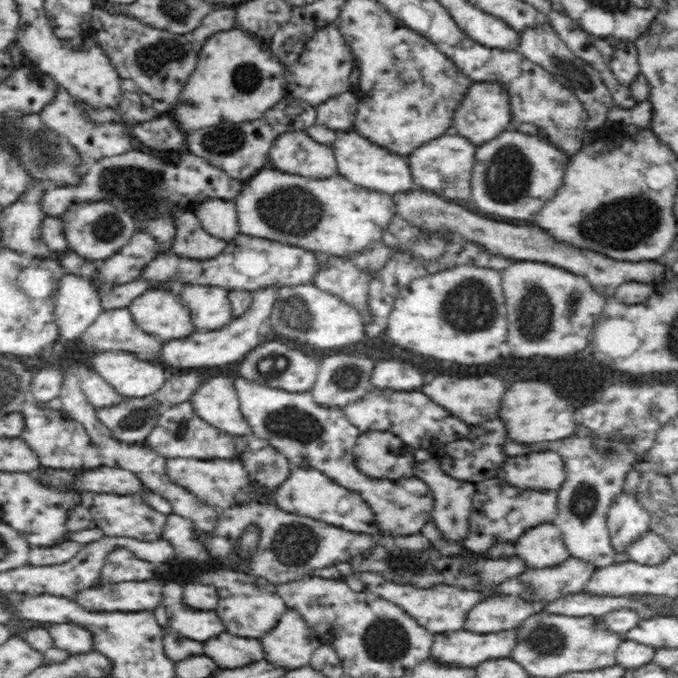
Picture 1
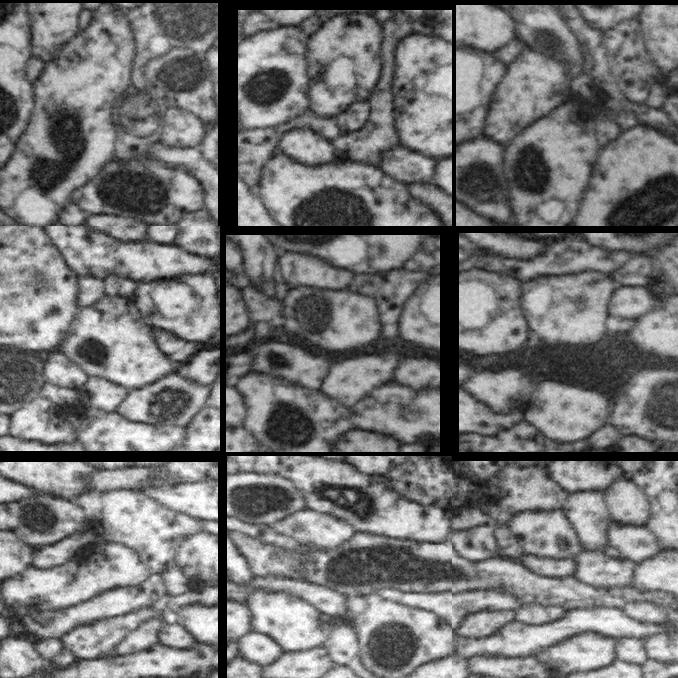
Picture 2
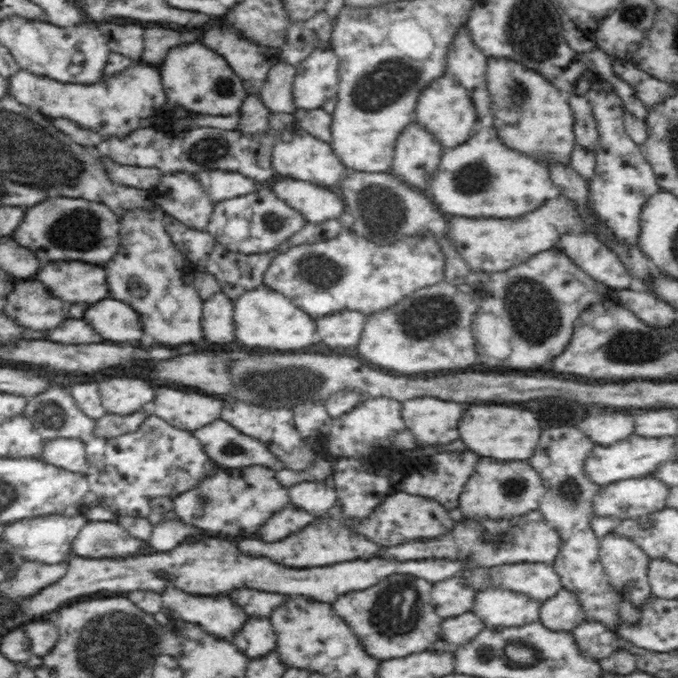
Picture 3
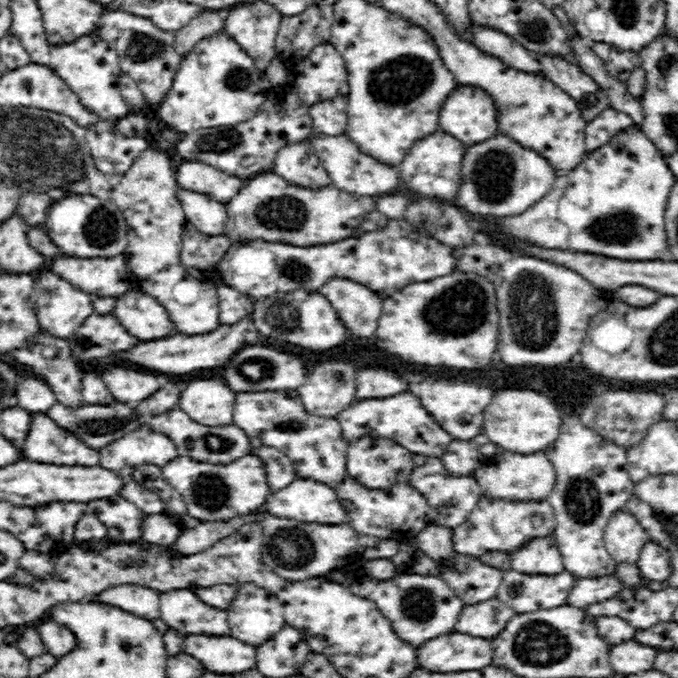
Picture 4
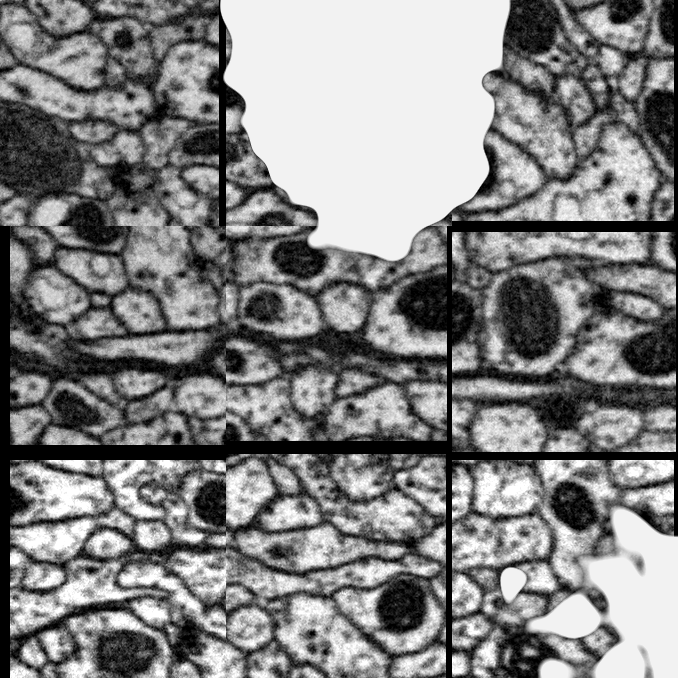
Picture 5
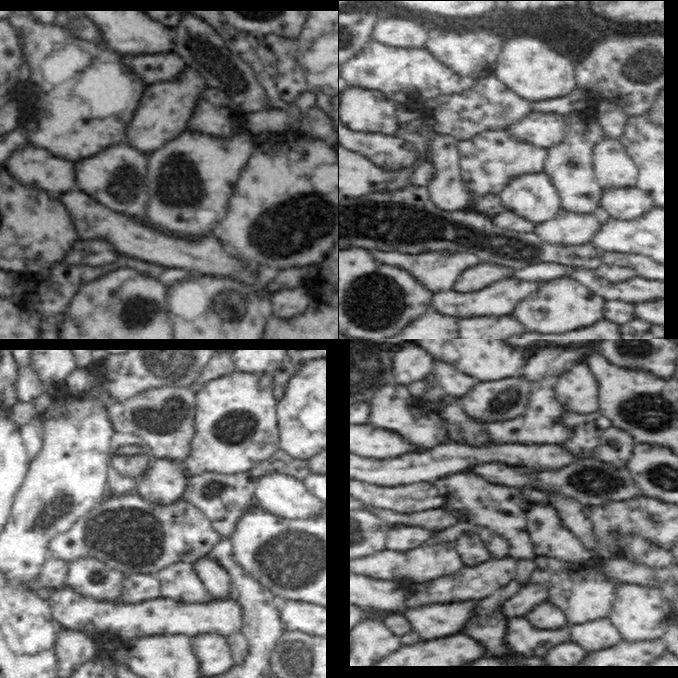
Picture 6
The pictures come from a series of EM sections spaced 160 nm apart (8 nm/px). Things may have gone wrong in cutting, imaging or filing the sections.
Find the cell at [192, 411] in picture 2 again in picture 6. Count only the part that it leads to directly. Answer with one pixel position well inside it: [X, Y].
[501, 400]

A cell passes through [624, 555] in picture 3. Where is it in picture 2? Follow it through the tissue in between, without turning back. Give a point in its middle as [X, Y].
[627, 504]

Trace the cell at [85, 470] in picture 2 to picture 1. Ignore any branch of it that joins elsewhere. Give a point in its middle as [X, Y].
[3, 454]

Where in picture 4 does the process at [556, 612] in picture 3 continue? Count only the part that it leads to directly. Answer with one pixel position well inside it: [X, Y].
[589, 591]

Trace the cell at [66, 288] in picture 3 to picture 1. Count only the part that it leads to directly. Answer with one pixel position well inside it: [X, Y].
[127, 266]

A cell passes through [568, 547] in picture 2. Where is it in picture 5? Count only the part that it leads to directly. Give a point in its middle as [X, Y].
[535, 577]

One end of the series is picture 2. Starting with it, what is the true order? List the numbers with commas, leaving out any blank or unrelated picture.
2, 6, 1, 4, 5, 3

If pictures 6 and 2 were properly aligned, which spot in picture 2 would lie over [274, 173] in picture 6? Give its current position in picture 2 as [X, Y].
[617, 168]

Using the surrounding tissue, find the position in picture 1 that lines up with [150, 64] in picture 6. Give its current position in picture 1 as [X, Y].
[490, 54]

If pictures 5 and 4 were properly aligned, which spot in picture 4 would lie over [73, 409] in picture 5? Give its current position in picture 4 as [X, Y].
[64, 417]

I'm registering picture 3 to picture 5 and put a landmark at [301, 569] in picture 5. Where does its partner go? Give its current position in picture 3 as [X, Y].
[307, 567]

